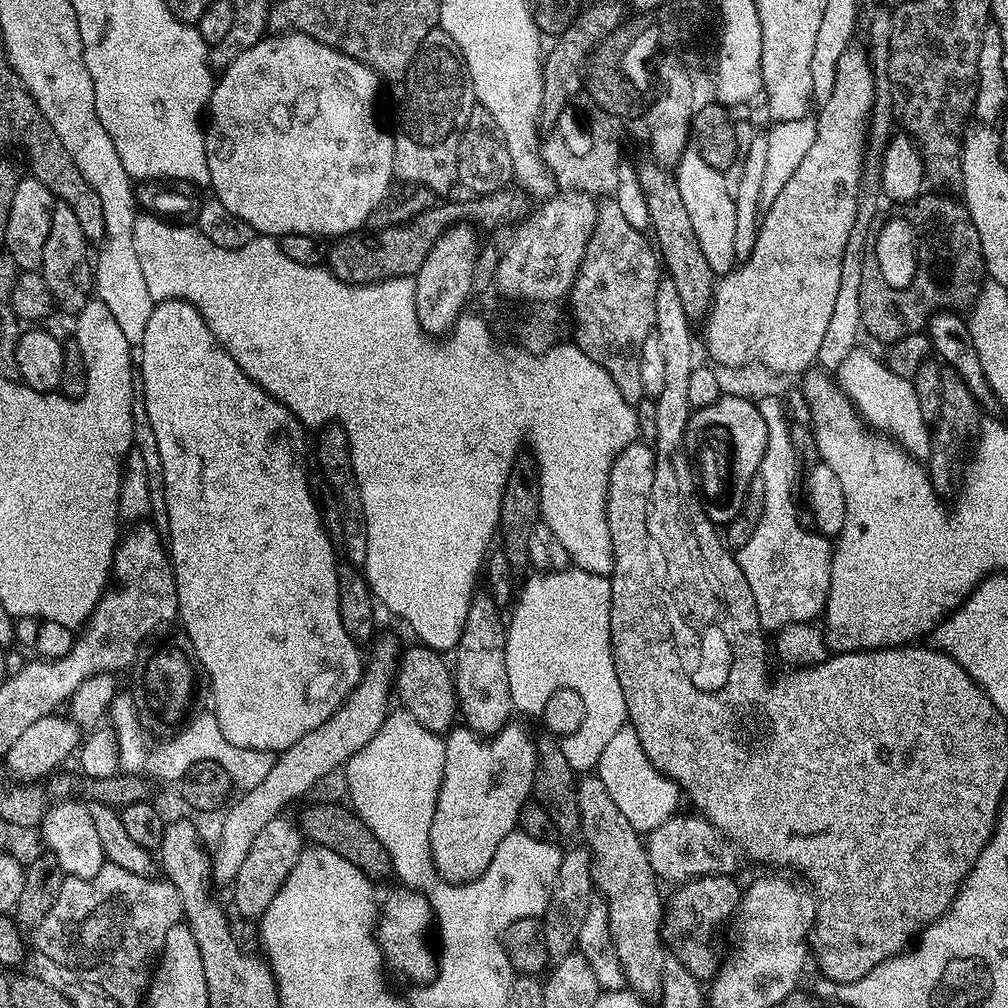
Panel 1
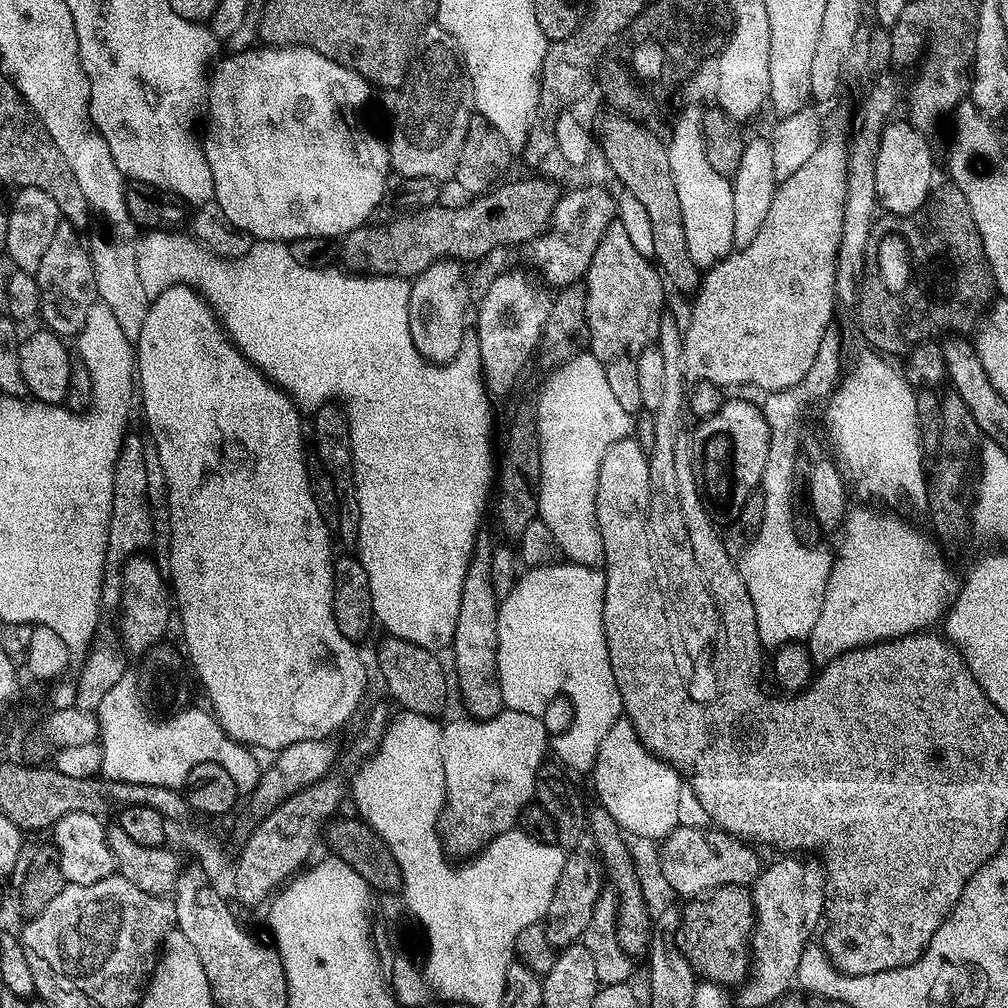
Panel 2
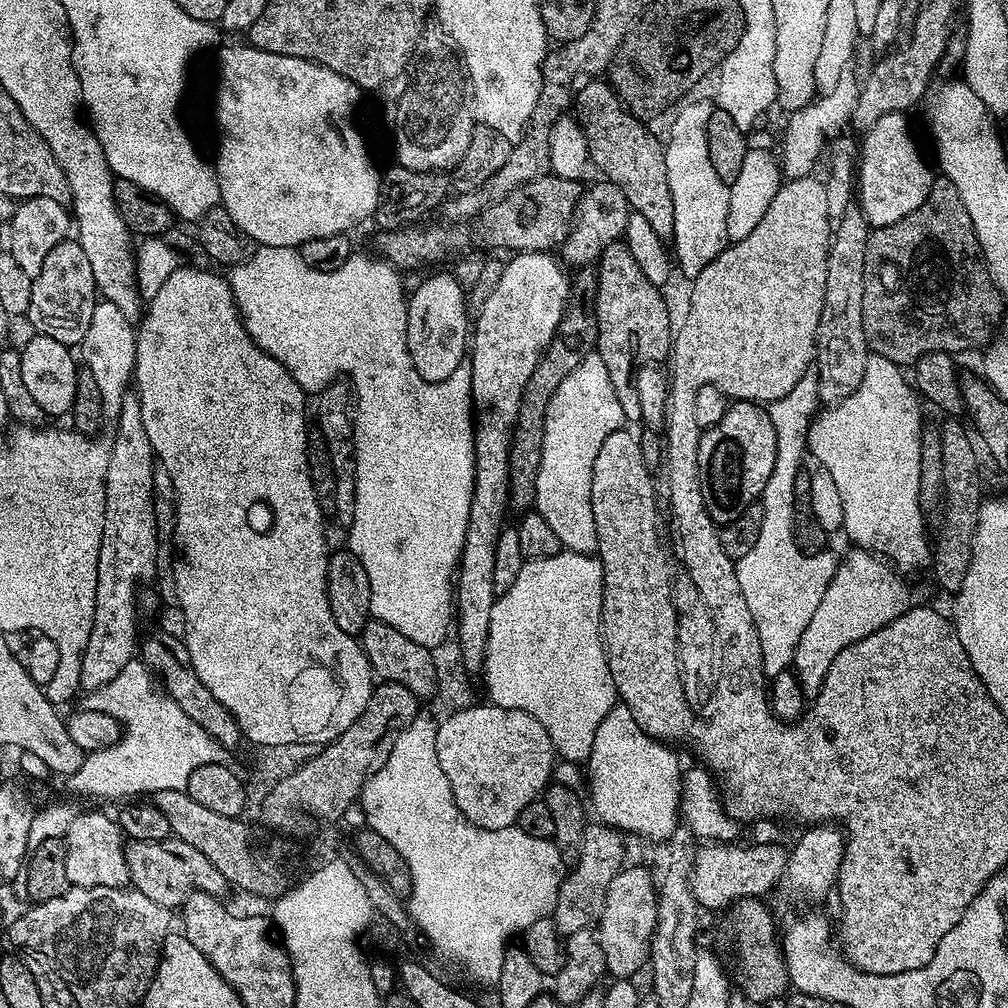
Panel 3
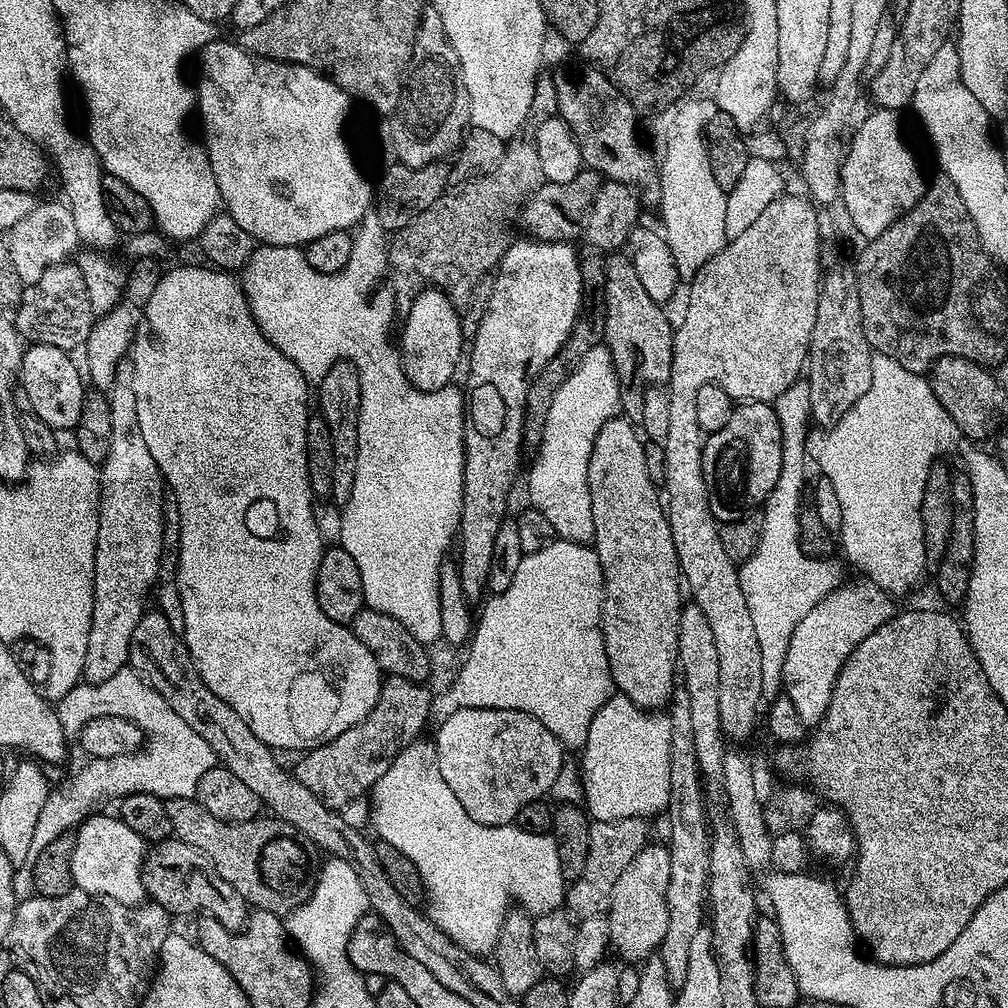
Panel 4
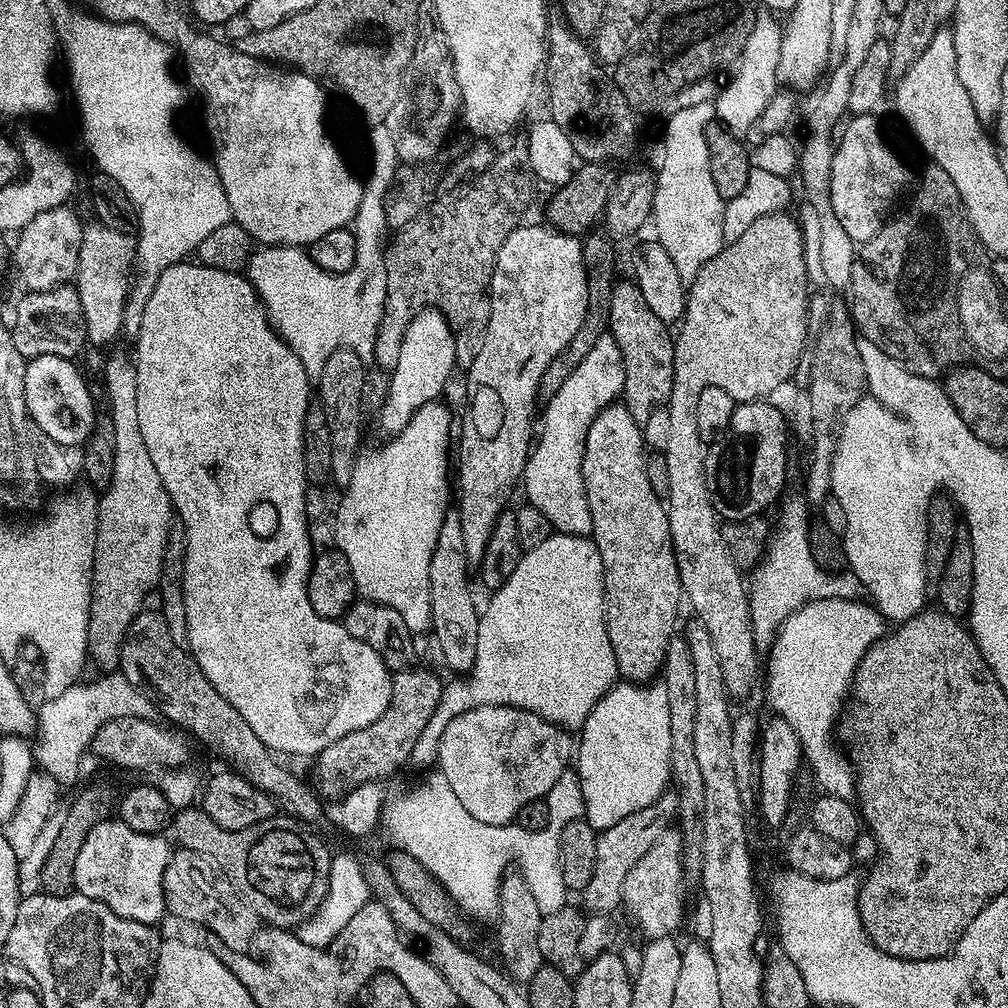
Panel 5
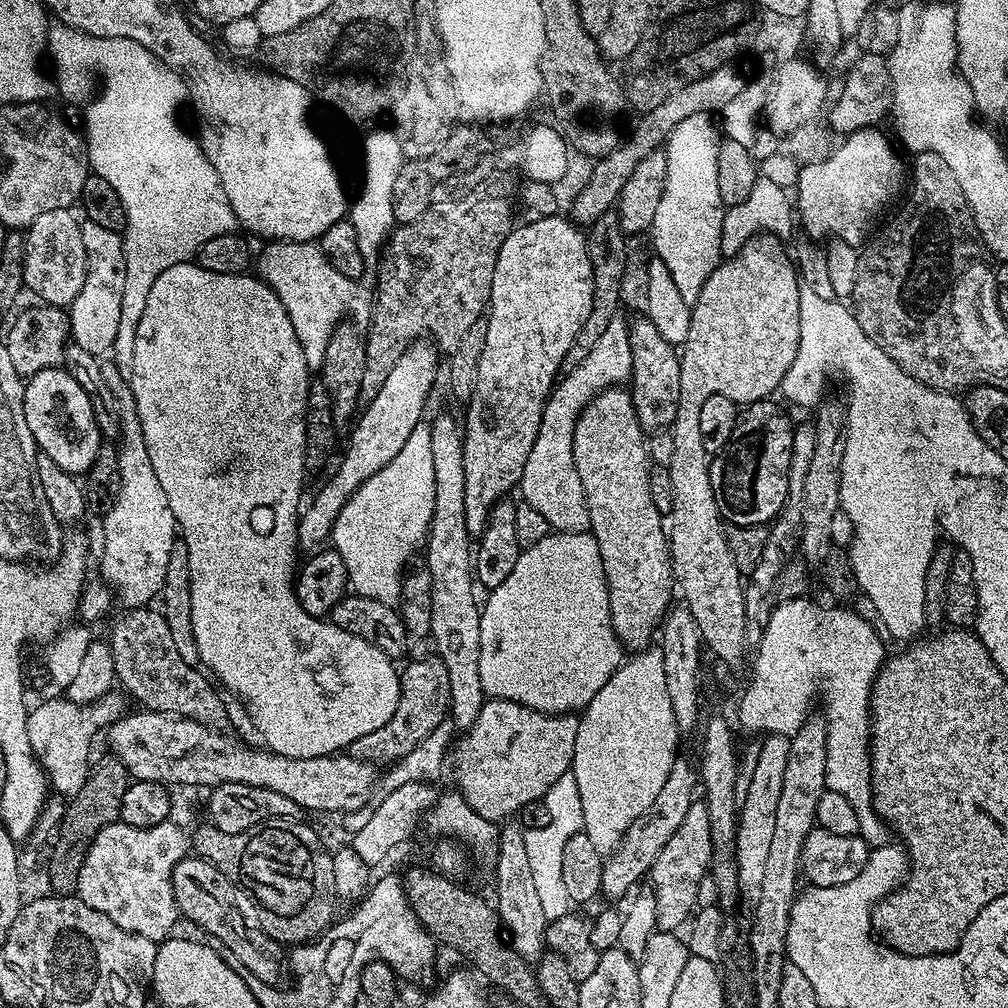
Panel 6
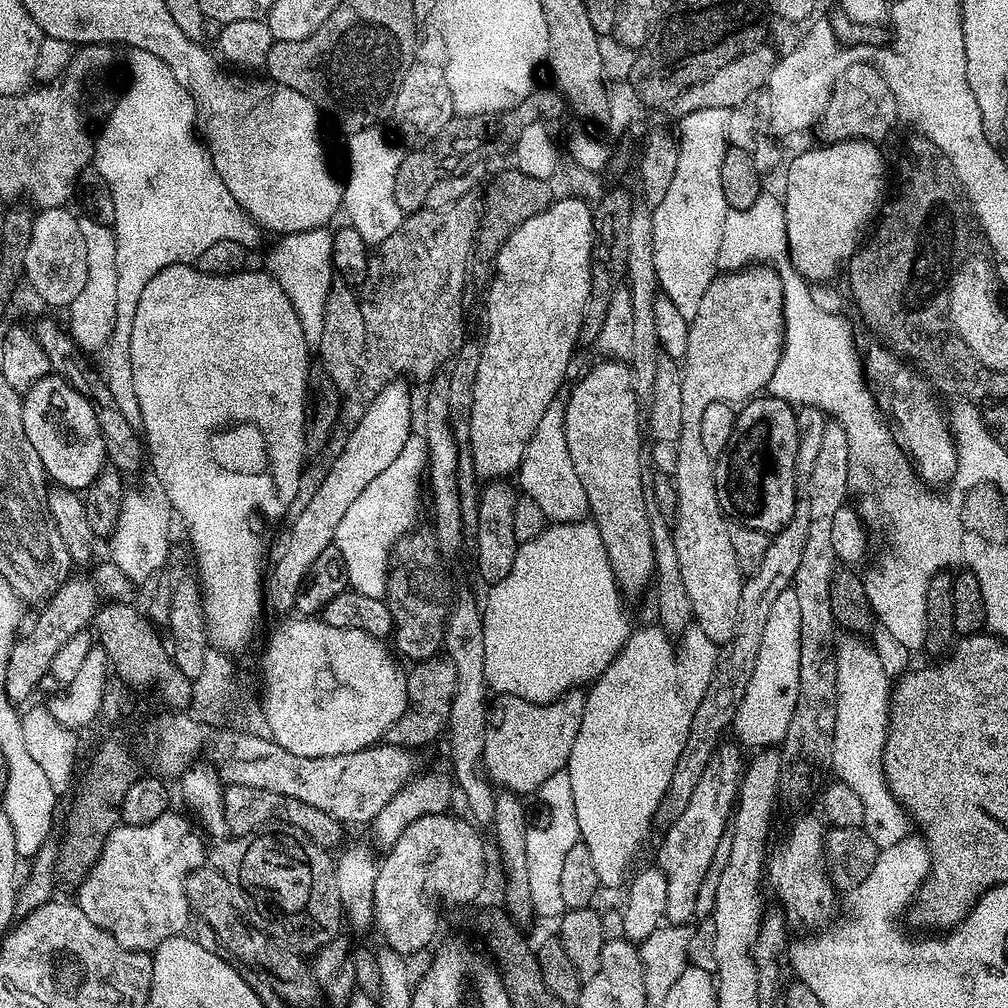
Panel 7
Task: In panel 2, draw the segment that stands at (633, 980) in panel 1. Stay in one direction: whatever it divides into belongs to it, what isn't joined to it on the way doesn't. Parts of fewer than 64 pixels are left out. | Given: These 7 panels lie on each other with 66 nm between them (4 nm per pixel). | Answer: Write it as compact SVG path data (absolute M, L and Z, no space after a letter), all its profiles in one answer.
M599 806L593 808L593 812L591 809L587 813L587 831L590 833L591 840L596 843L596 848L600 851L600 859L604 862L607 879L620 898L618 922L616 923L618 942L626 950L628 956L643 957L654 939L654 933L652 933L652 928L654 932L654 916L648 913L648 908L644 905L644 892L640 889L640 876L636 873L636 864L632 861L631 850L628 849L627 842L629 843L629 841L618 826L618 822L614 822L614 818L610 818L610 814L605 808Z

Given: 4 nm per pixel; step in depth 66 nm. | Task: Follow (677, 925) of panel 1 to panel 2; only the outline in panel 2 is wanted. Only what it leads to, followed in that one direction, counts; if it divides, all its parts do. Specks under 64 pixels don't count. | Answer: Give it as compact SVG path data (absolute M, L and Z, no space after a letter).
M726 886L717 888L715 892L691 901L688 909L683 909L678 929L678 946L683 950L684 956L692 963L693 968L705 981L721 986L739 986L748 979L753 962L750 951L752 932L756 928L756 907L752 901L751 891L747 887Z

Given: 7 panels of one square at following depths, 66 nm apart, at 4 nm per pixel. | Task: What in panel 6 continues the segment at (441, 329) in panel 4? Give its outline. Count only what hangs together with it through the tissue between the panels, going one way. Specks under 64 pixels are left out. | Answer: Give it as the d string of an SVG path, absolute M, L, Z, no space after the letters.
M424 338L413 340L402 358L398 358L394 370L390 370L386 382L382 382L378 394L374 394L369 404L363 405L358 419L351 425L352 433L348 436L344 457L332 480L326 481L321 486L320 493L309 504L307 501L306 507L299 513L297 543L301 549L312 550L319 547L320 542L325 543L342 506L346 506L348 497L359 490L366 478L378 474L378 470L382 470L382 466L386 466L390 458L394 458L394 454L402 450L402 446L406 446L406 438L410 438L410 434L414 434L416 427L425 419L424 407L436 384L436 371L439 368L441 371L442 368L440 359L442 356L435 344Z

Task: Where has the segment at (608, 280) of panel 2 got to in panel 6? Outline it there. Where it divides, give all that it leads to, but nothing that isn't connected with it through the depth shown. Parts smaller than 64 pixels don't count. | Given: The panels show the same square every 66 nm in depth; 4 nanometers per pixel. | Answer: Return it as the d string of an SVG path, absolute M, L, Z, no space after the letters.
M644 314L629 323L628 338L632 351L630 391L638 422L648 434L671 429L678 414L680 393L680 357L677 349L670 342L666 342L662 334L658 334L658 326L654 326L654 322L650 322Z

